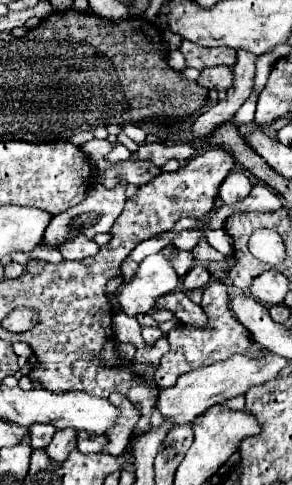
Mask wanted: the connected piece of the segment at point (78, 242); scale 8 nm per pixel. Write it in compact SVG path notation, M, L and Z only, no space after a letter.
M77 236L73 240L67 240L61 246L61 254L65 260L83 260L83 258L99 254L99 246L97 246L97 242L87 240L85 236Z

